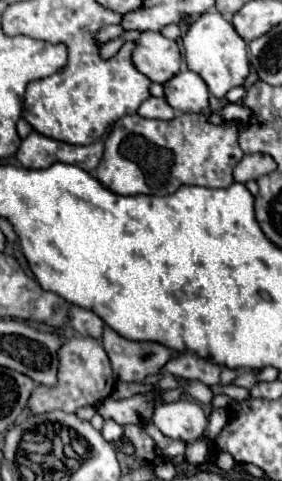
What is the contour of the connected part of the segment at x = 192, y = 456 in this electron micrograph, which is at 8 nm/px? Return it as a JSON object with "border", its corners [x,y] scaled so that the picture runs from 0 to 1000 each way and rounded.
{"border":[[[713,911],[691,923],[670,923],[656,952],[677,965],[720,965],[727,956],[748,952],[748,919],[734,919],[734,911]]]}

